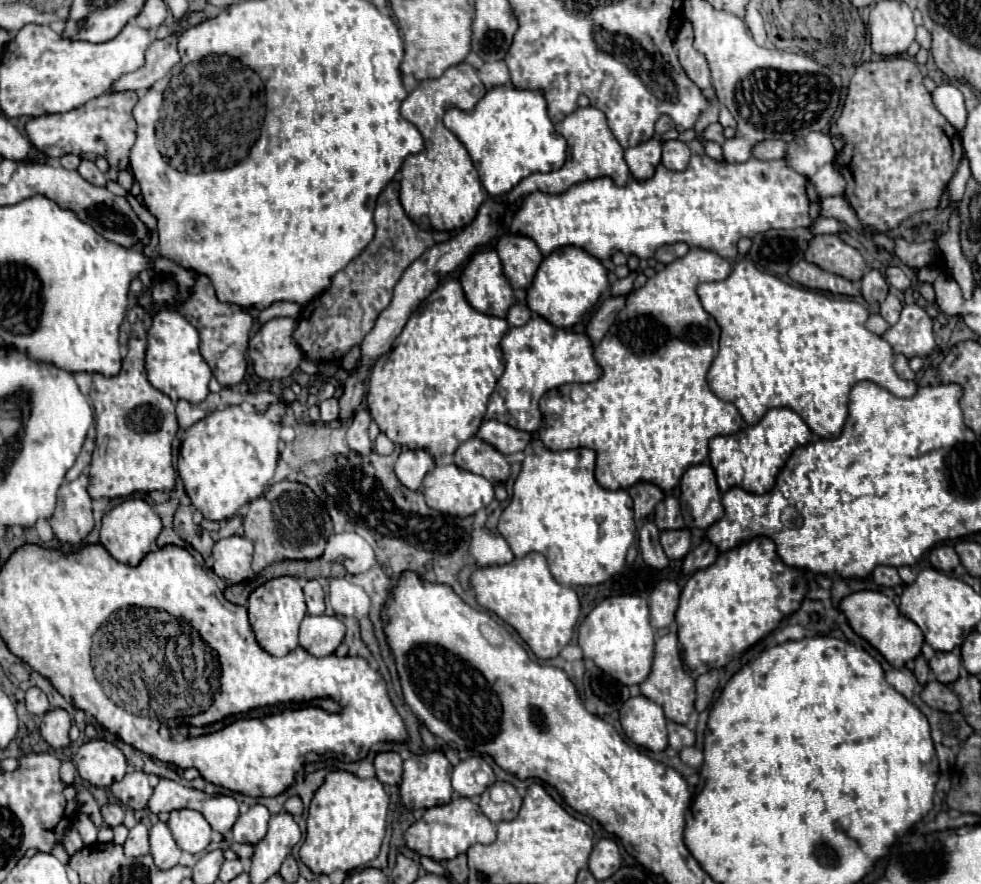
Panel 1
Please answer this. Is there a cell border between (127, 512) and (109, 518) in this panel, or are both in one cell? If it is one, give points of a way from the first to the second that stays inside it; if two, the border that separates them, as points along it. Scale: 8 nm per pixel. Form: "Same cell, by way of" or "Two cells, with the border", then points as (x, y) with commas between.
Same cell, by way of (118, 522)

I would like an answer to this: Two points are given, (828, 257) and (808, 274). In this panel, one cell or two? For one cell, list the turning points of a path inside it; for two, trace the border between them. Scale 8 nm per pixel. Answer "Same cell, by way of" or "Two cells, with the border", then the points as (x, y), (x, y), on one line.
Two cells, with the border (805, 260), (818, 265), (820, 269), (828, 273), (835, 273), (856, 284)

